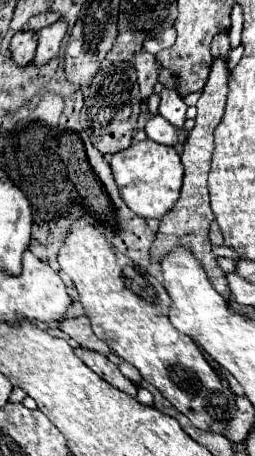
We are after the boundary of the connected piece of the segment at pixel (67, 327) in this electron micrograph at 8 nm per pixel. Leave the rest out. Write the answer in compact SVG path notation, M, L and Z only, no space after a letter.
M85 317L65 319L65 321L59 323L59 329L63 333L67 333L71 339L75 339L85 349L91 349L91 351L97 351L97 353L103 353L103 355L109 355L111 353L111 349L101 339L95 337L95 333L91 331L89 321Z

